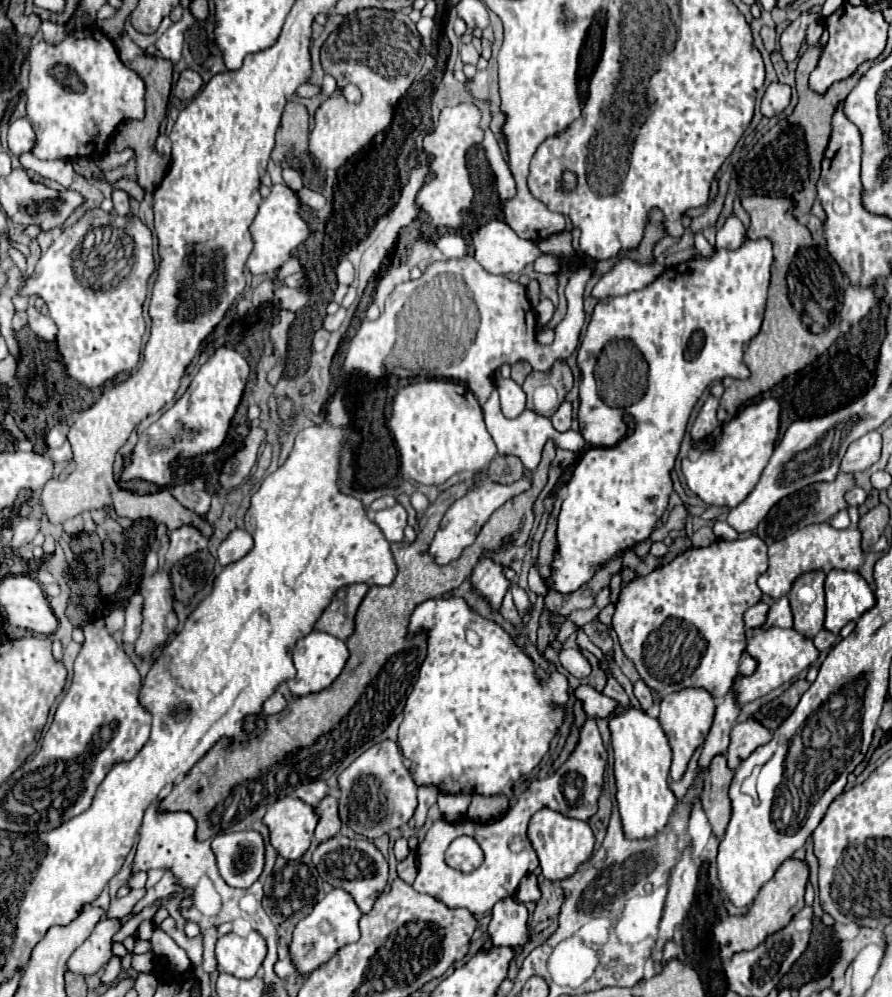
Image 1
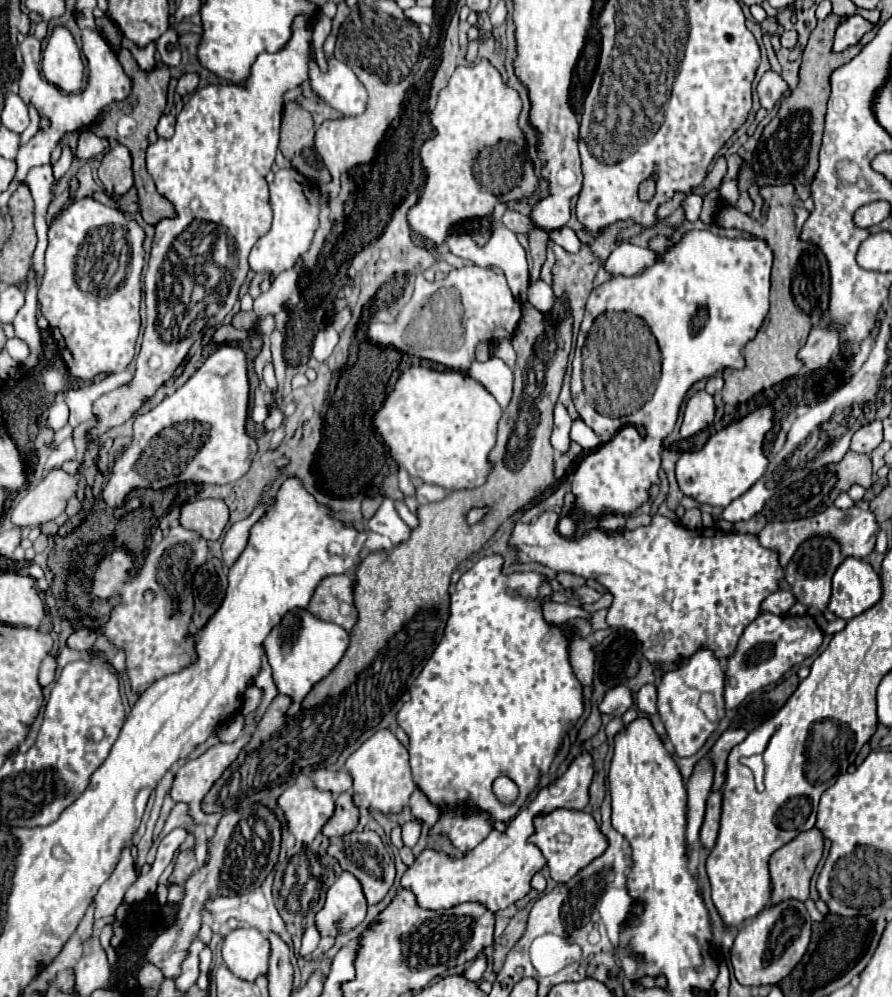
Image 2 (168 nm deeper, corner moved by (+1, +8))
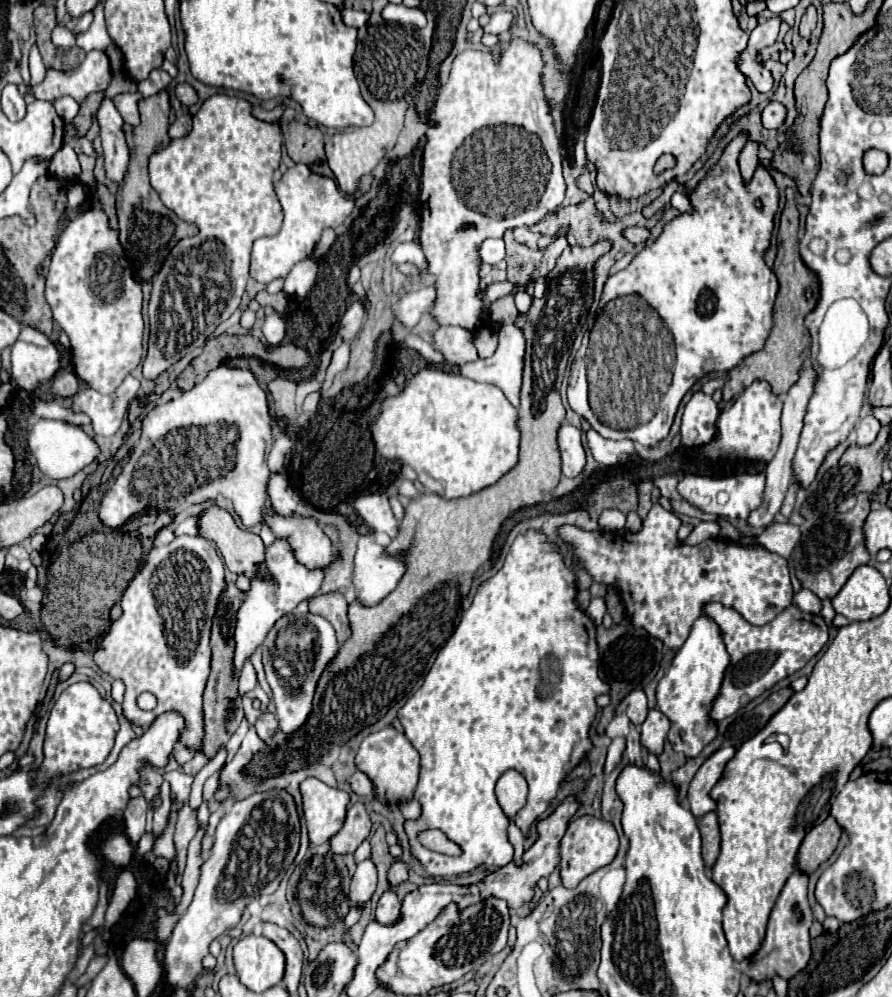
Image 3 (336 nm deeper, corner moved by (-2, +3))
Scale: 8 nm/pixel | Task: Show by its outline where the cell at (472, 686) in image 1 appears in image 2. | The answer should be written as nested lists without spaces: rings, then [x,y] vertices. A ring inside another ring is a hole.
[[[493,554],[493,556],[485,556],[481,558],[471,570],[467,570],[461,580],[457,582],[457,592],[451,594],[451,614],[449,614],[449,622],[445,626],[445,636],[439,642],[439,646],[435,648],[433,656],[427,660],[425,668],[421,670],[421,674],[415,678],[413,686],[411,686],[411,700],[403,704],[403,708],[397,712],[397,724],[405,730],[405,734],[409,736],[409,756],[411,756],[411,770],[413,770],[413,782],[417,784],[417,788],[429,798],[429,802],[433,806],[439,808],[439,820],[435,822],[435,826],[429,830],[429,834],[447,834],[449,842],[459,848],[461,852],[471,852],[483,838],[487,838],[487,834],[493,830],[493,822],[509,822],[517,816],[517,812],[525,806],[529,794],[537,788],[539,778],[549,770],[555,754],[559,752],[561,744],[563,744],[563,736],[565,732],[569,732],[571,726],[577,724],[577,720],[583,714],[583,686],[579,684],[579,680],[573,674],[571,662],[569,662],[569,644],[571,644],[571,628],[559,628],[555,624],[545,622],[543,618],[543,600],[551,594],[551,584],[547,580],[547,576],[543,576],[541,572],[533,572],[533,570],[525,570],[525,572],[511,572],[511,574],[503,574],[503,556]],[[507,774],[509,778],[513,778],[519,786],[519,798],[513,804],[501,804],[493,790],[491,784],[497,776]],[[449,806],[465,806],[467,812],[459,814],[459,816],[449,816],[447,810]]]

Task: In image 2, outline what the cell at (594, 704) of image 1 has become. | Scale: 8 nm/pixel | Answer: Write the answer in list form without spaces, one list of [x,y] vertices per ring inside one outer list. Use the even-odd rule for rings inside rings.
[[[625,684],[609,690],[609,694],[605,694],[605,698],[599,706],[599,710],[603,714],[611,714],[611,716],[623,716],[629,708],[633,708],[633,696]]]

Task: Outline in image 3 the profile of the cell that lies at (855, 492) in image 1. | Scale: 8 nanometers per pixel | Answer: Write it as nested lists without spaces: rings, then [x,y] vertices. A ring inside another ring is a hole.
[[[868,493],[856,495],[858,503],[848,513],[830,513],[822,517],[816,525],[806,529],[802,533],[800,543],[796,545],[792,553],[792,565],[796,569],[796,577],[802,583],[804,589],[810,589],[818,599],[832,599],[842,585],[848,581],[852,571],[858,565],[864,565],[870,561],[870,555],[864,547],[864,535],[862,535],[862,523],[870,511],[870,499]]]

